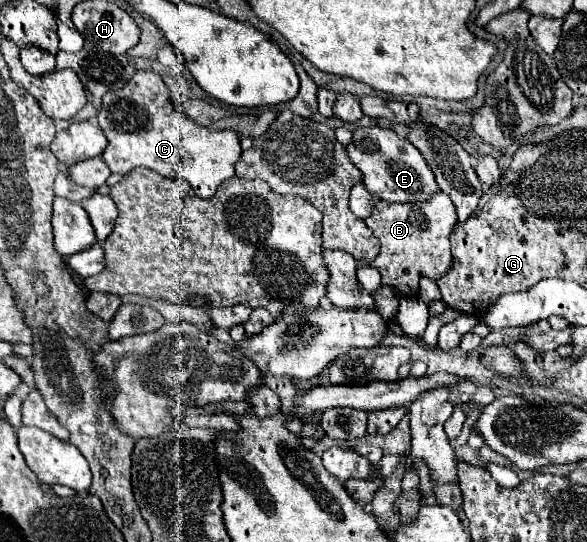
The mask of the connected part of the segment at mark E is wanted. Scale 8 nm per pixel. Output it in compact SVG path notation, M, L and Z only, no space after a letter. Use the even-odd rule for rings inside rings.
M369 126L369 128L357 128L353 132L353 140L347 146L347 154L351 162L363 172L363 184L365 188L379 196L385 202L423 202L427 200L435 190L437 182L427 166L421 152L407 142L405 138L397 136L393 130Z

